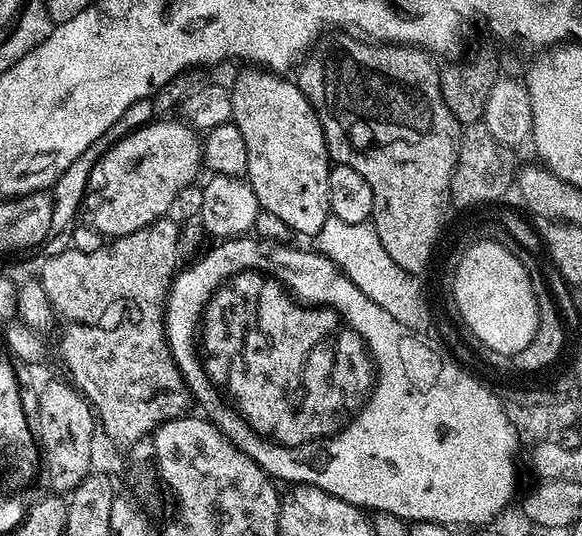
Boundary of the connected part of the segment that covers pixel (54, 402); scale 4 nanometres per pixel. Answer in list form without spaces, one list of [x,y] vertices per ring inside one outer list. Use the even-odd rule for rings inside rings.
[[[51,380],[39,392],[39,401],[33,404],[33,424],[37,429],[41,468],[47,472],[50,491],[55,494],[74,492],[92,471],[91,443],[97,436],[97,417],[82,392],[74,384],[63,380]]]

